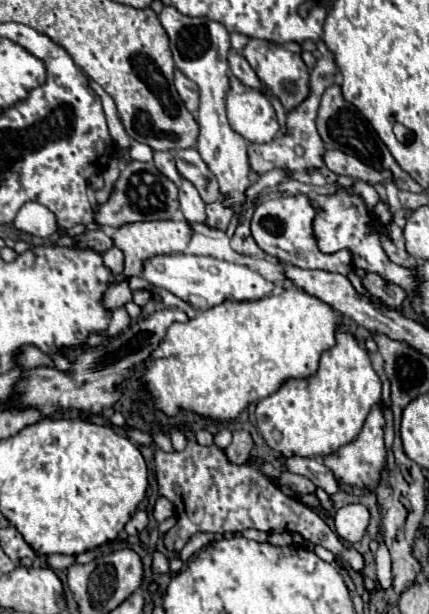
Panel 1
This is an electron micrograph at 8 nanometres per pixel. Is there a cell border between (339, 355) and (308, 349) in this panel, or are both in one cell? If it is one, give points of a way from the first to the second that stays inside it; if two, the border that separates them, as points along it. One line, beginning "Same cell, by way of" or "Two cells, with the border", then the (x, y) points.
Two cells, with the border (274, 392), (278, 392), (282, 384), (288, 380), (305, 380), (314, 376), (318, 371), (322, 354), (336, 345), (338, 328), (351, 324)

